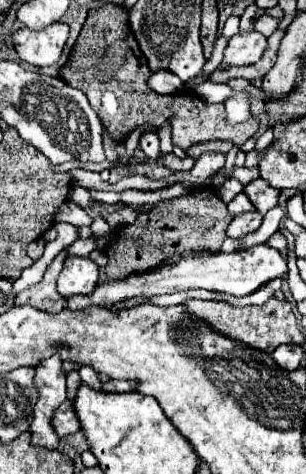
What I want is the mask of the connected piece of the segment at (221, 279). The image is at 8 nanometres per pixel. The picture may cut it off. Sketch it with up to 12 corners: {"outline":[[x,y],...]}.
{"outline":[[268,243],[188,257],[68,297],[68,309],[110,307],[188,289],[244,297],[284,259]]}

